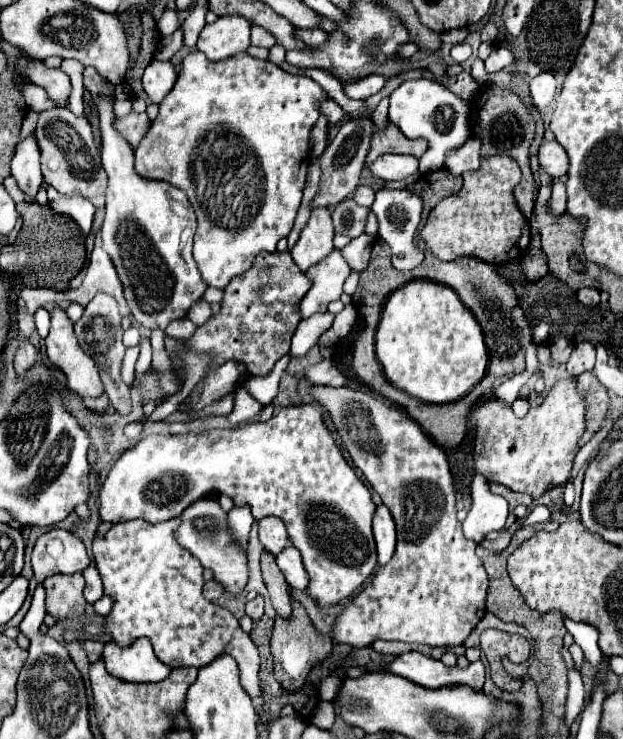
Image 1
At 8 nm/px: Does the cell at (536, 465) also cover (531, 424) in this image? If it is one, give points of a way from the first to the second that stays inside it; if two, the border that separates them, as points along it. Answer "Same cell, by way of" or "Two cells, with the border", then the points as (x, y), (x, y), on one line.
Same cell, by way of (540, 461)

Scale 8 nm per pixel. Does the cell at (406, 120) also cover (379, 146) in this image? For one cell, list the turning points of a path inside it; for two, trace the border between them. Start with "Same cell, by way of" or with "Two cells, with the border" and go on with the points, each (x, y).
Two cells, with the border (387, 120), (392, 121), (406, 137), (410, 139), (420, 138), (427, 141), (427, 151), (422, 155), (422, 158), (419, 158)

